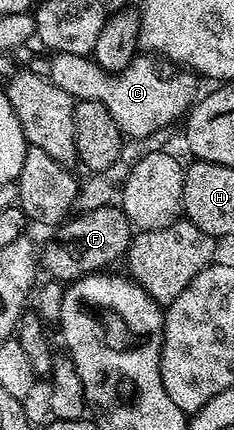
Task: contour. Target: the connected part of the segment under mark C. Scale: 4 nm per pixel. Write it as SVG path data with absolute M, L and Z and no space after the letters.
M56 51L50 56L45 74L57 85L57 89L65 89L76 101L101 101L109 113L113 113L113 121L128 139L155 136L159 130L165 130L182 120L196 102L196 76L186 69L175 69L172 75L166 75L158 67L150 54L140 53L125 69L114 73L101 69L94 58L85 55L73 55L64 51Z

